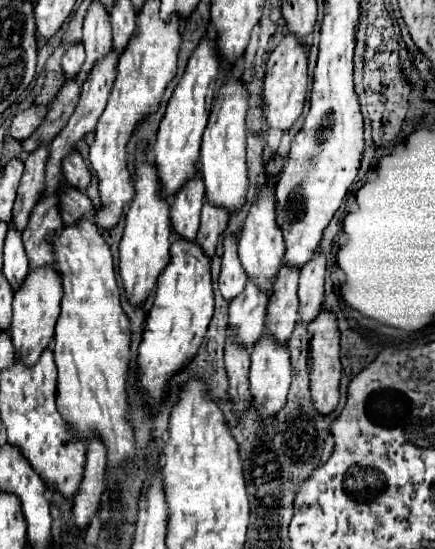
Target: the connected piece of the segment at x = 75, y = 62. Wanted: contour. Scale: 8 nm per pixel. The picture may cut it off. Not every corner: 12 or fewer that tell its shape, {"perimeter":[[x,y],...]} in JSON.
{"perimeter":[[83,44],[71,46],[63,56],[65,76],[73,78],[85,60]]}

